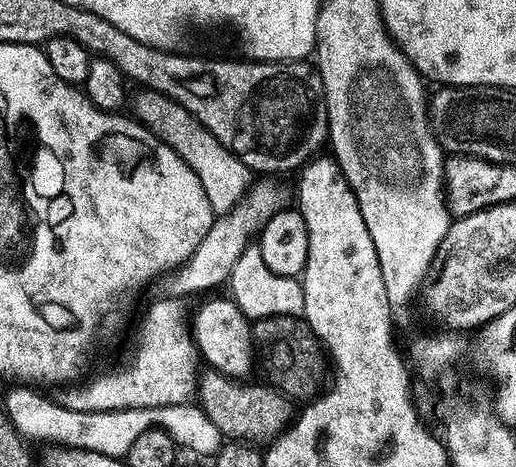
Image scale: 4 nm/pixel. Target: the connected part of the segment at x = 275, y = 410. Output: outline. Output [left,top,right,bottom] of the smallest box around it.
[196,368,295,447]

